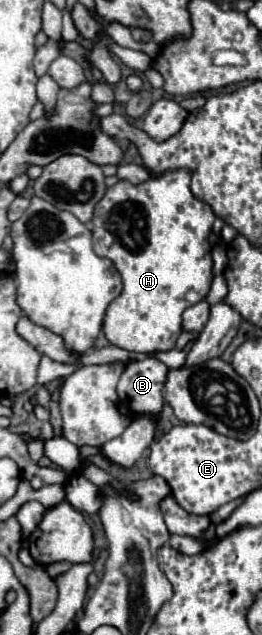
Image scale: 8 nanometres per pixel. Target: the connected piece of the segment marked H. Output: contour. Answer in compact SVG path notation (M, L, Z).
M177 169L161 175L159 179L149 179L141 185L129 181L117 181L109 187L97 203L91 219L93 229L93 249L99 257L113 261L123 279L123 291L113 299L105 311L103 333L105 337L127 351L151 353L151 351L169 351L175 347L177 337L181 335L181 315L193 303L199 303L209 293L213 281L213 261L209 233L215 221L213 209L195 199L189 189L191 173L187 169Z

